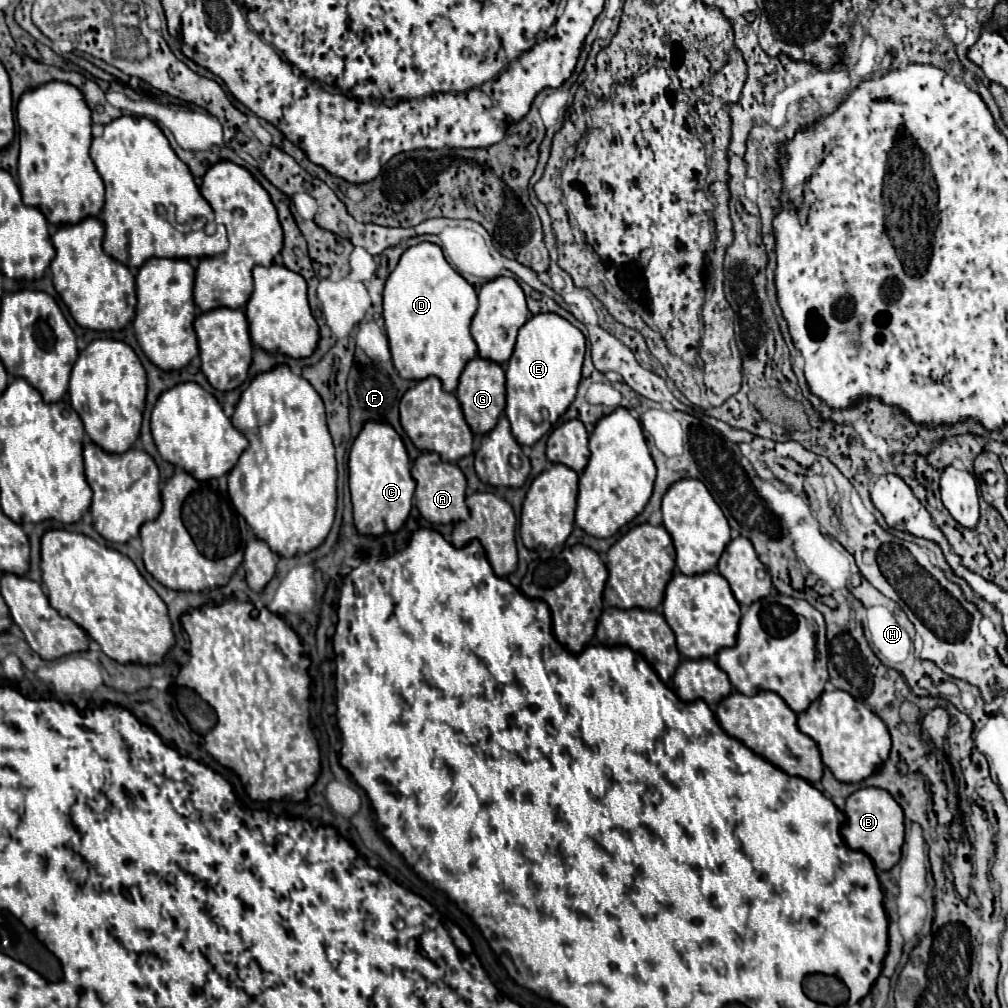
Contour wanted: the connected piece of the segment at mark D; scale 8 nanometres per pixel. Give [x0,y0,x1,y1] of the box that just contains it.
[384,243,478,391]

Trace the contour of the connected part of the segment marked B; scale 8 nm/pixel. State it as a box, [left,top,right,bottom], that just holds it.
[840,787,904,871]

